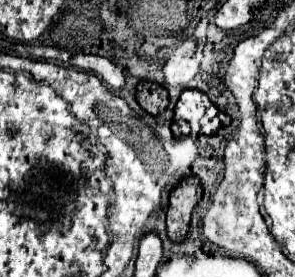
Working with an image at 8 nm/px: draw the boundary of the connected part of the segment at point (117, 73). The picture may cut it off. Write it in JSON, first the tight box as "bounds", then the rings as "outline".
{"bounds":[69,55,125,89],"outline":[[[72,55],[69,59],[71,67],[77,69],[85,69],[87,73],[97,75],[101,81],[105,81],[111,89],[121,89],[125,85],[125,77],[123,77],[123,69],[117,67],[115,63],[111,63],[107,57],[99,57],[99,55]]]}

